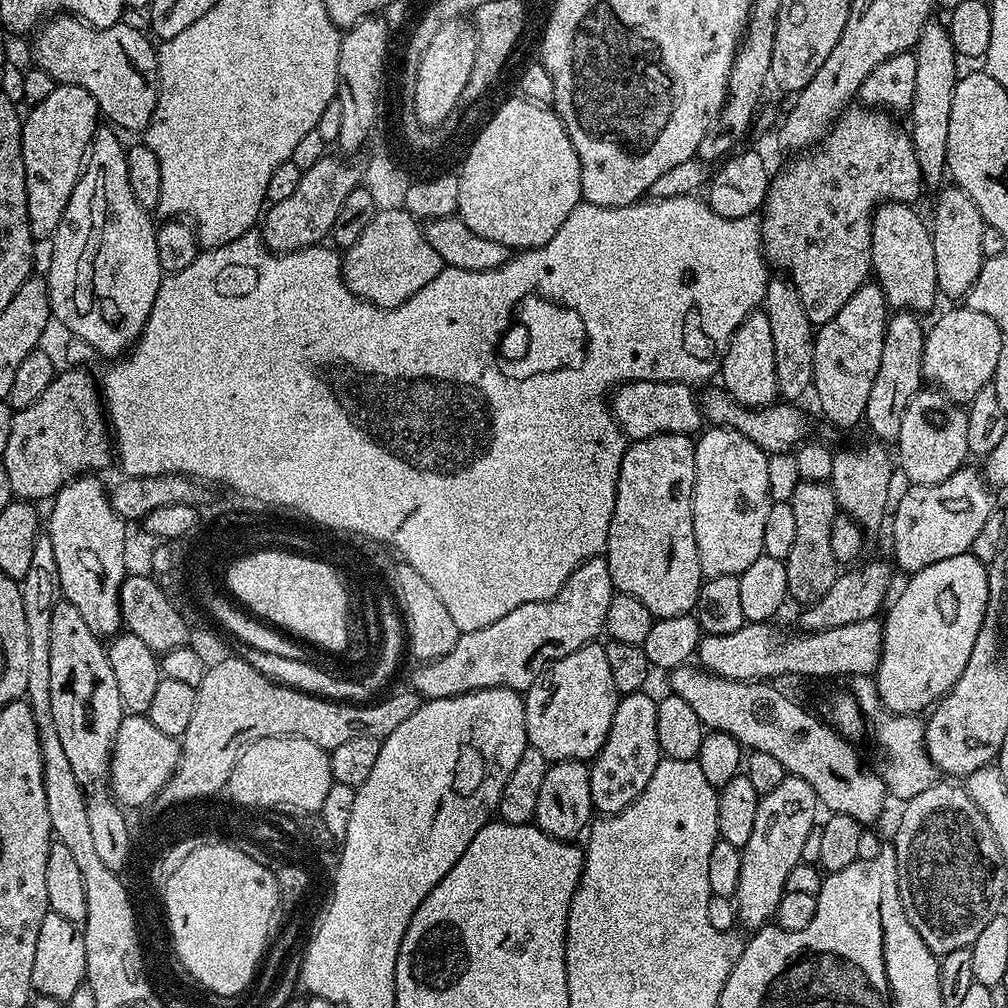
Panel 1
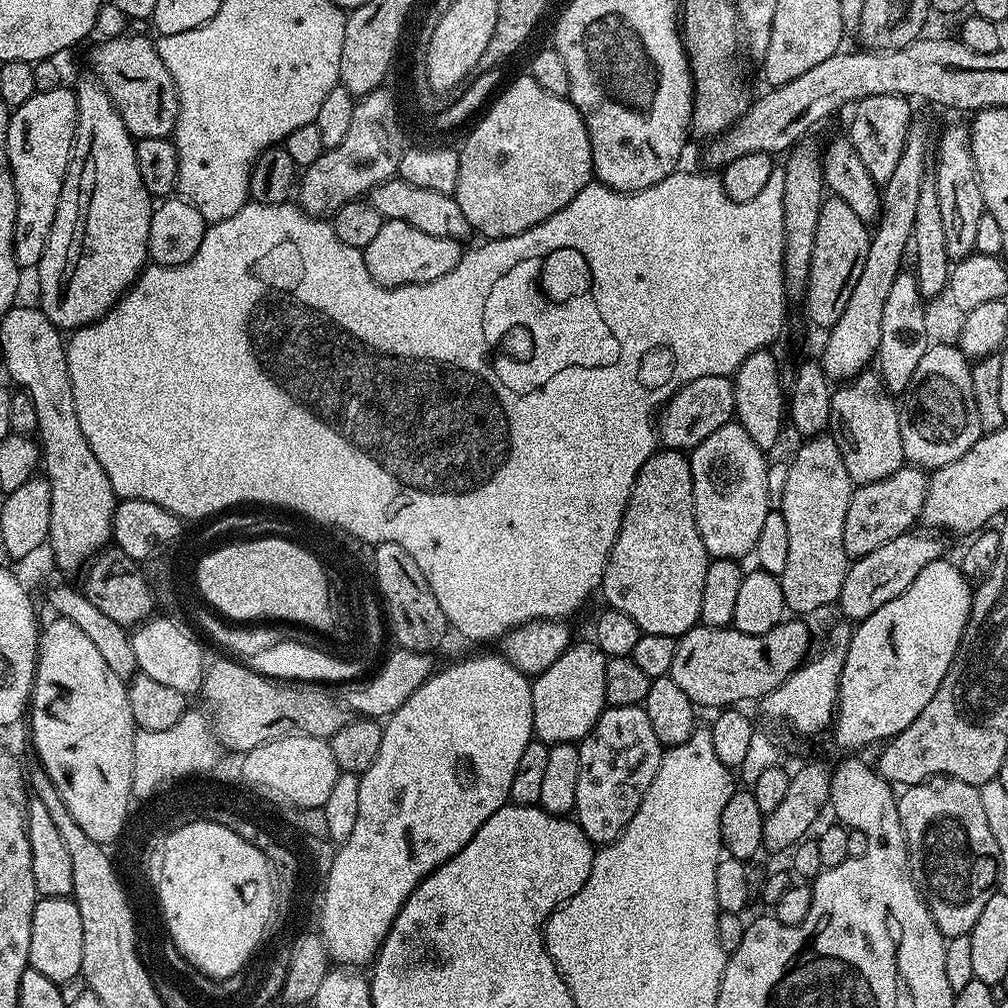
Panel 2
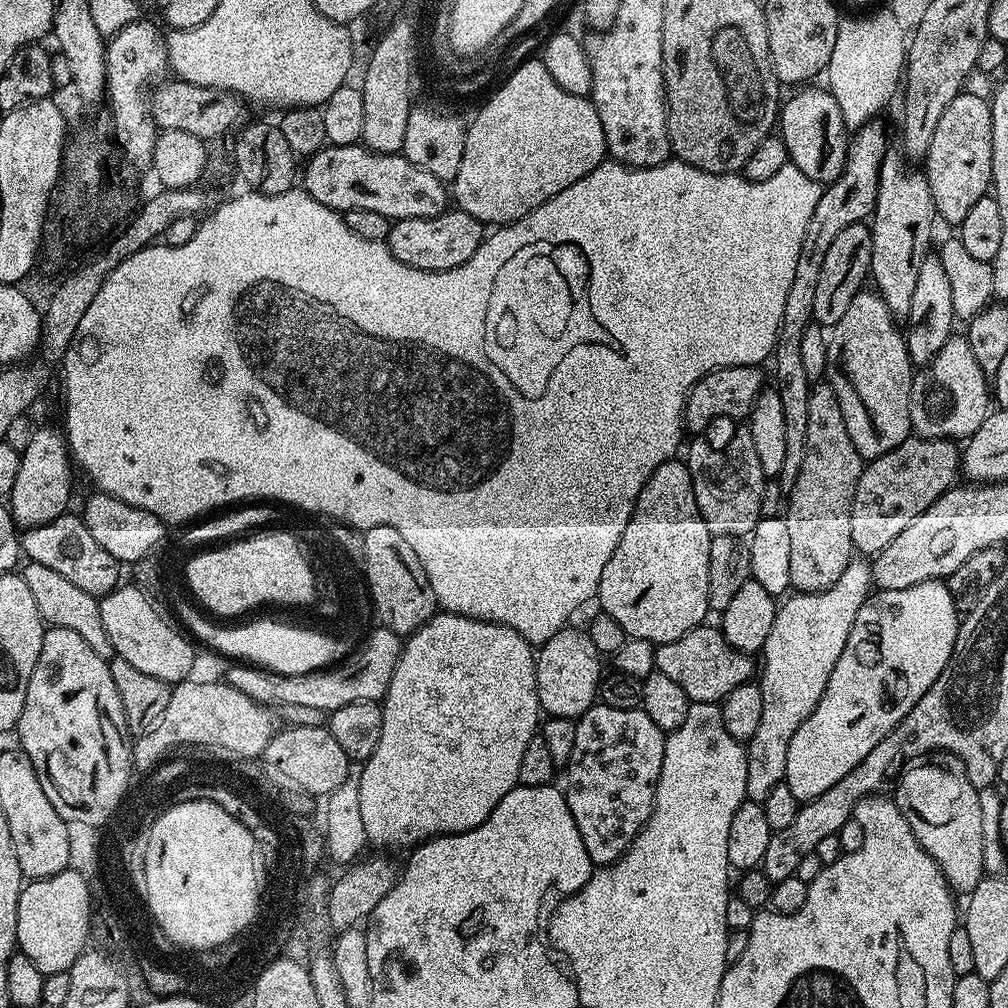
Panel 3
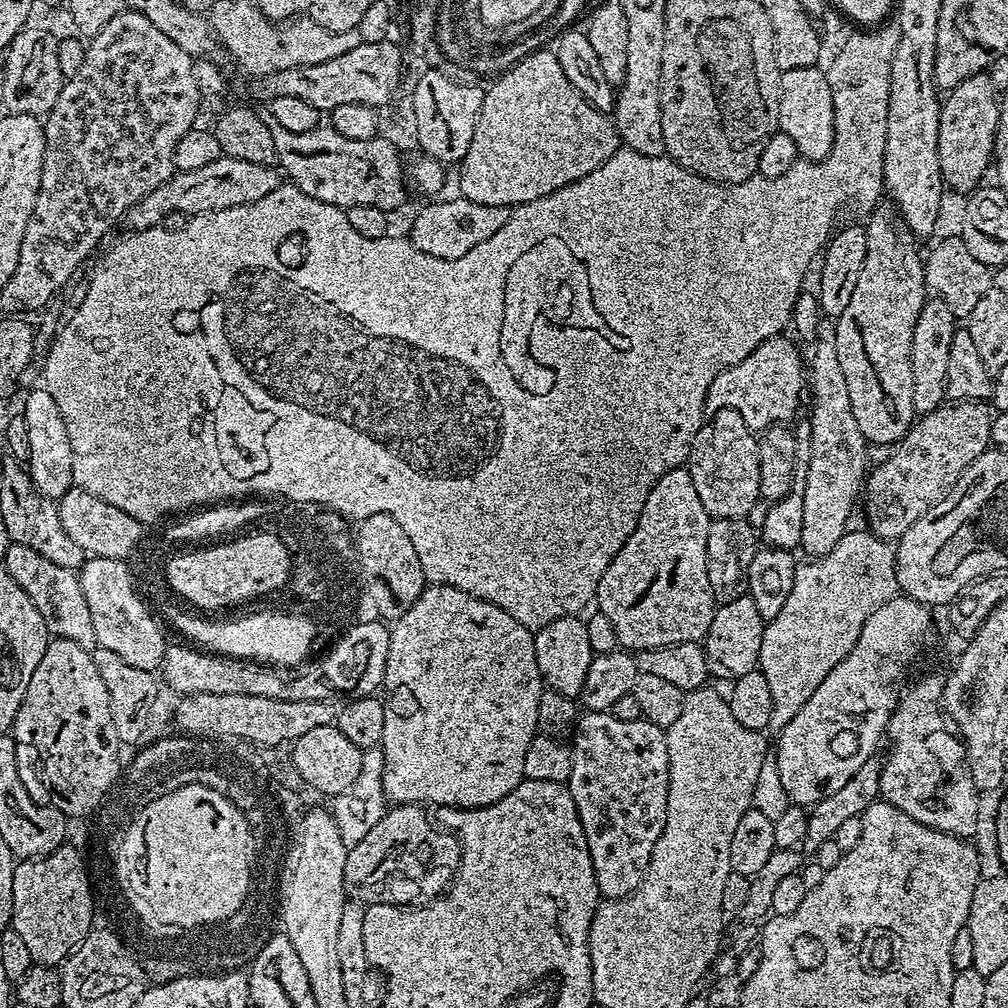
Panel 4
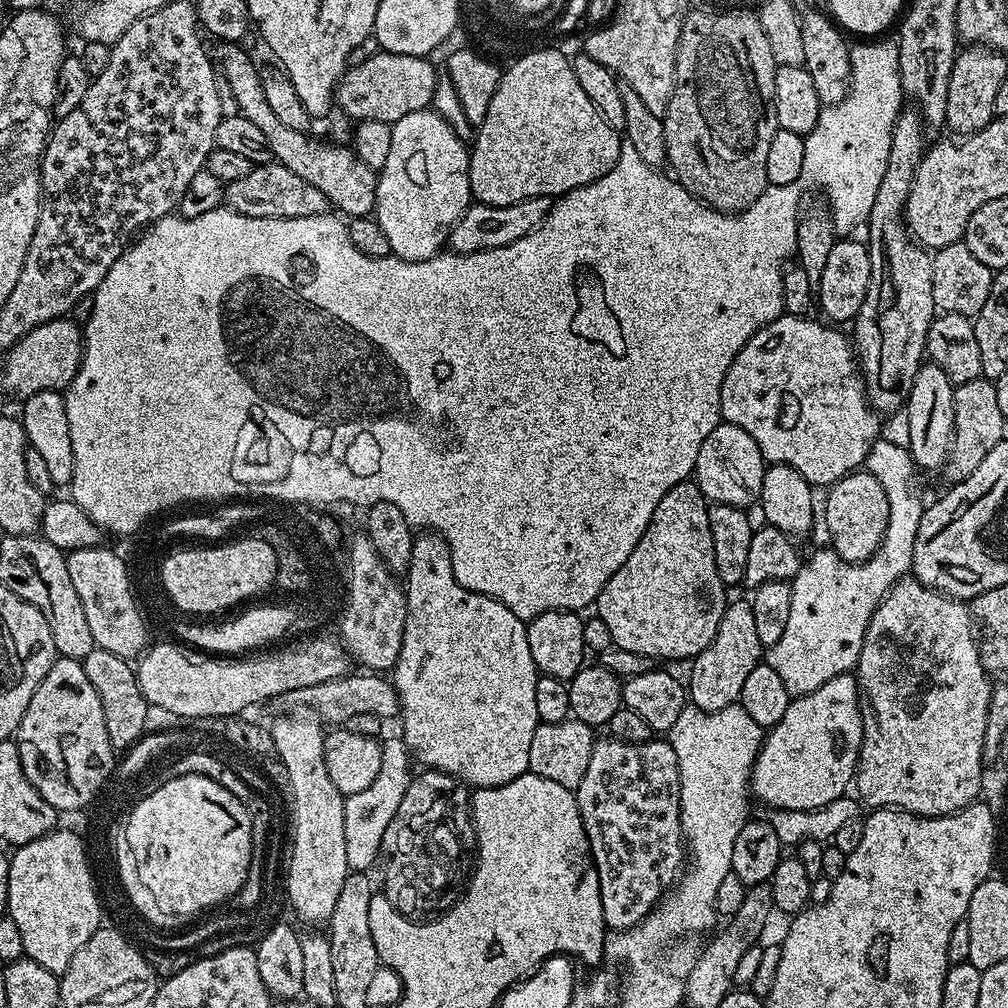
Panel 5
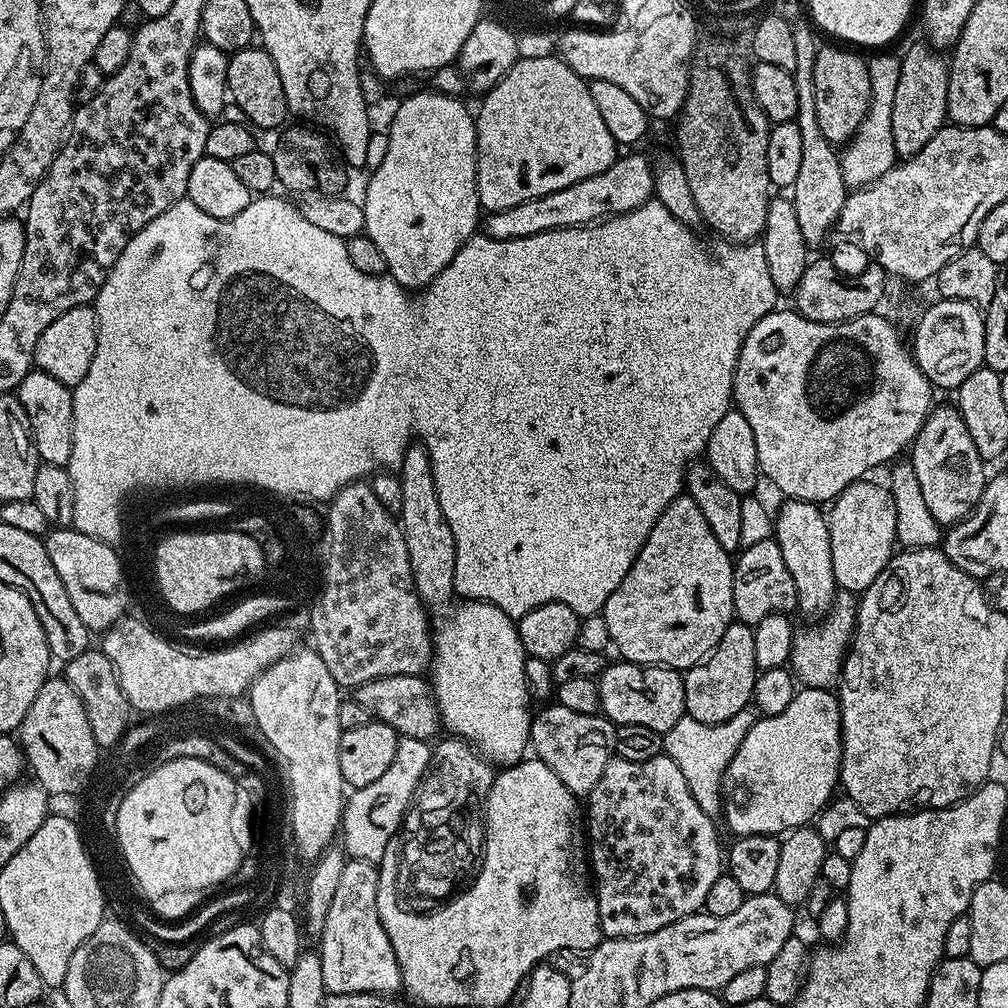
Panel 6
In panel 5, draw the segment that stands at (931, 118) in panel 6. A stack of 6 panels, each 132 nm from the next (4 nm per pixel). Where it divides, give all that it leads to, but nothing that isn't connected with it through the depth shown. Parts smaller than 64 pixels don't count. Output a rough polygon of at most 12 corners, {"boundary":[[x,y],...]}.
{"boundary":[[901,111],[866,225],[854,347],[869,404],[905,407],[938,309],[904,204],[926,151]]}

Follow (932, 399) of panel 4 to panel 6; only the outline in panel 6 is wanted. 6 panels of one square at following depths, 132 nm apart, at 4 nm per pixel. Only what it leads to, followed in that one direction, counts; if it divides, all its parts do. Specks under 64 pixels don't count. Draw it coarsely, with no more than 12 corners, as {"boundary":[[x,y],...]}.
{"boundary":[[933,407],[910,445],[942,526],[984,493],[986,462],[959,408]]}

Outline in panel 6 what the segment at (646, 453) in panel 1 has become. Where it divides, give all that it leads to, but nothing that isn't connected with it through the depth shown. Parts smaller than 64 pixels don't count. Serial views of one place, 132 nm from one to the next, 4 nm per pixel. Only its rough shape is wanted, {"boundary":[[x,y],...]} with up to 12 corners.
{"boundary":[[681,494],[602,613],[629,664],[687,670],[734,623],[733,557]]}

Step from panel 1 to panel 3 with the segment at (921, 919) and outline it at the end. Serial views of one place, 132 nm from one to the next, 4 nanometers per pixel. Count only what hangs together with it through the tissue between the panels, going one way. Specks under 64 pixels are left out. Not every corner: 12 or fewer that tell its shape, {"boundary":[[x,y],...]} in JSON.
{"boundary":[[952,764],[906,769],[894,799],[957,893],[986,875],[980,793]]}

